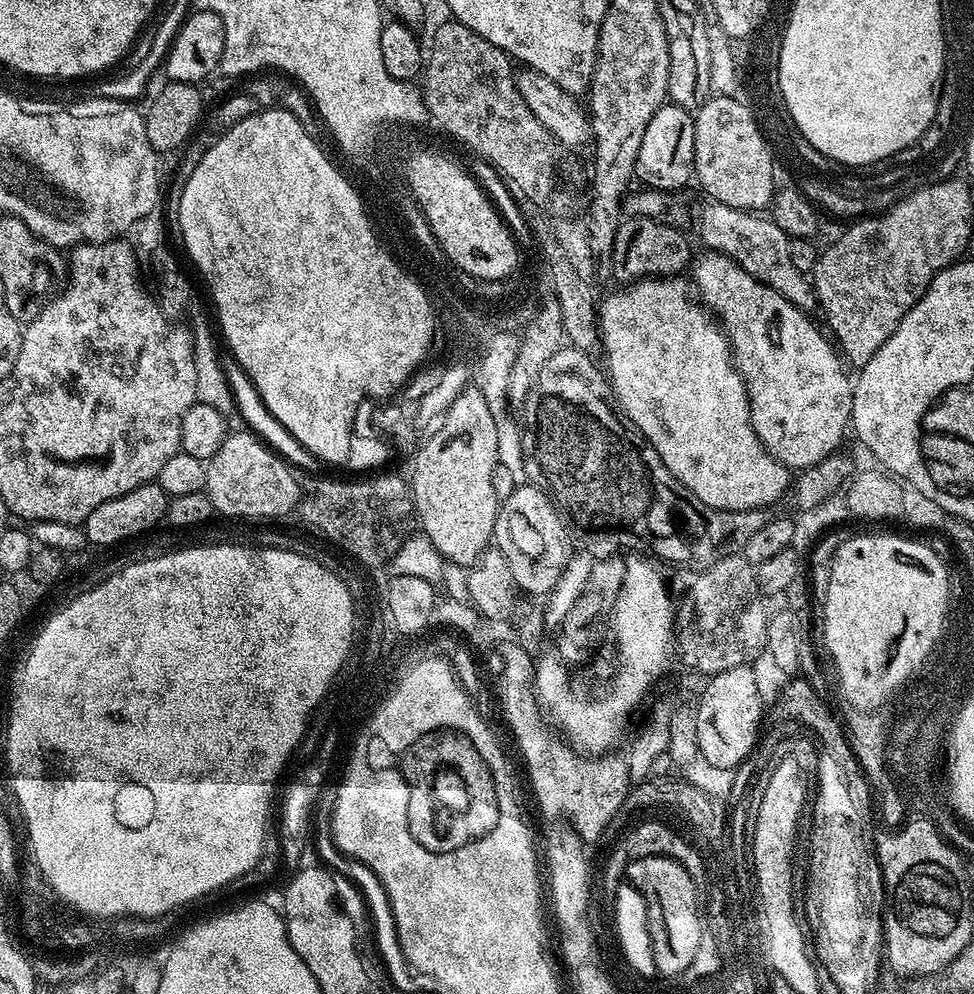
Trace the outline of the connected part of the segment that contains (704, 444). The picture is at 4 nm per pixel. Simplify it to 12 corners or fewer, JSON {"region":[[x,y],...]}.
{"region":[[684,278],[598,304],[619,411],[706,506],[767,509],[728,335]]}

